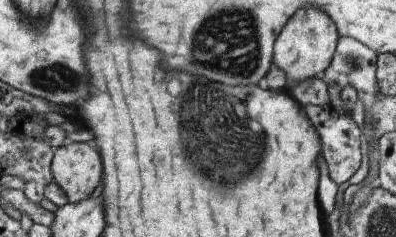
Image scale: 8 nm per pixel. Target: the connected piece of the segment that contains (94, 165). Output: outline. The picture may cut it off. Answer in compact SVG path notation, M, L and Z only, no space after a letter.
M67 141L54 151L53 176L69 203L90 198L103 176L99 152L89 144Z

